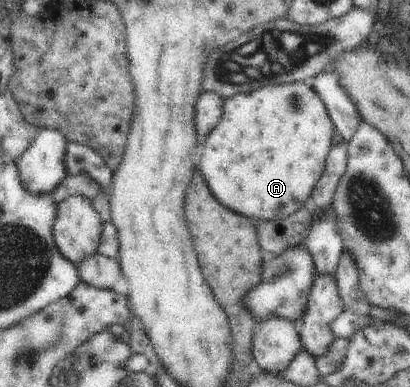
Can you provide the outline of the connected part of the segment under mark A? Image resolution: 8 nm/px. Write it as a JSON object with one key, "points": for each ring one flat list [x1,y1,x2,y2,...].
{"points":[[298,82,238,94,234,99,227,100,225,110,220,127,204,142,204,175,212,191,226,207,260,222,292,217,313,197,314,189,326,173,335,146,337,124,330,115,325,99,314,87]]}

